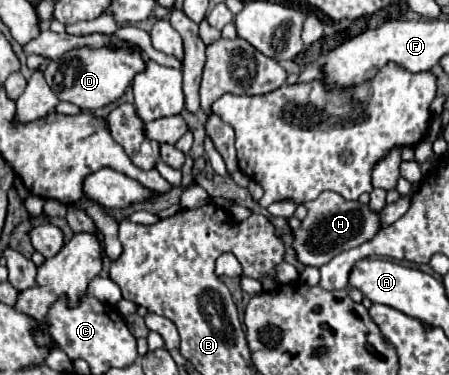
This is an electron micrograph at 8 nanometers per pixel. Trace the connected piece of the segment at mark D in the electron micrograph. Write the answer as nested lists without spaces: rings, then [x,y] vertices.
[[[112,36],[110,46],[100,46],[100,48],[84,46],[68,50],[62,58],[50,62],[50,66],[44,70],[44,76],[48,86],[60,100],[76,104],[84,110],[96,110],[112,102],[118,102],[124,96],[126,88],[132,84],[134,76],[144,68],[146,62],[138,54],[138,50],[128,48],[124,40]]]

